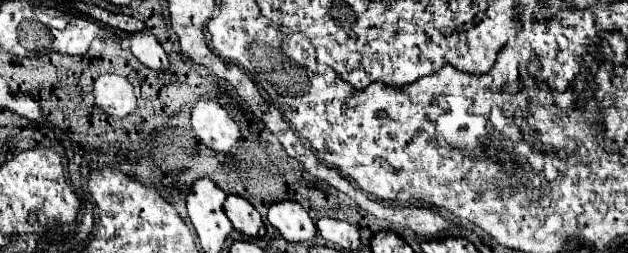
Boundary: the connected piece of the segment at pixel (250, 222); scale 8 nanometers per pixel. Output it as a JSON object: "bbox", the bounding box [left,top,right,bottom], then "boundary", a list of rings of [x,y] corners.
{"bbox":[223,195,265,237],"boundary":[[[229,195],[225,199],[223,209],[225,209],[225,215],[229,217],[229,221],[233,223],[233,227],[237,231],[241,231],[243,235],[249,235],[249,237],[263,237],[265,235],[265,225],[261,221],[261,215],[243,197]]]}

